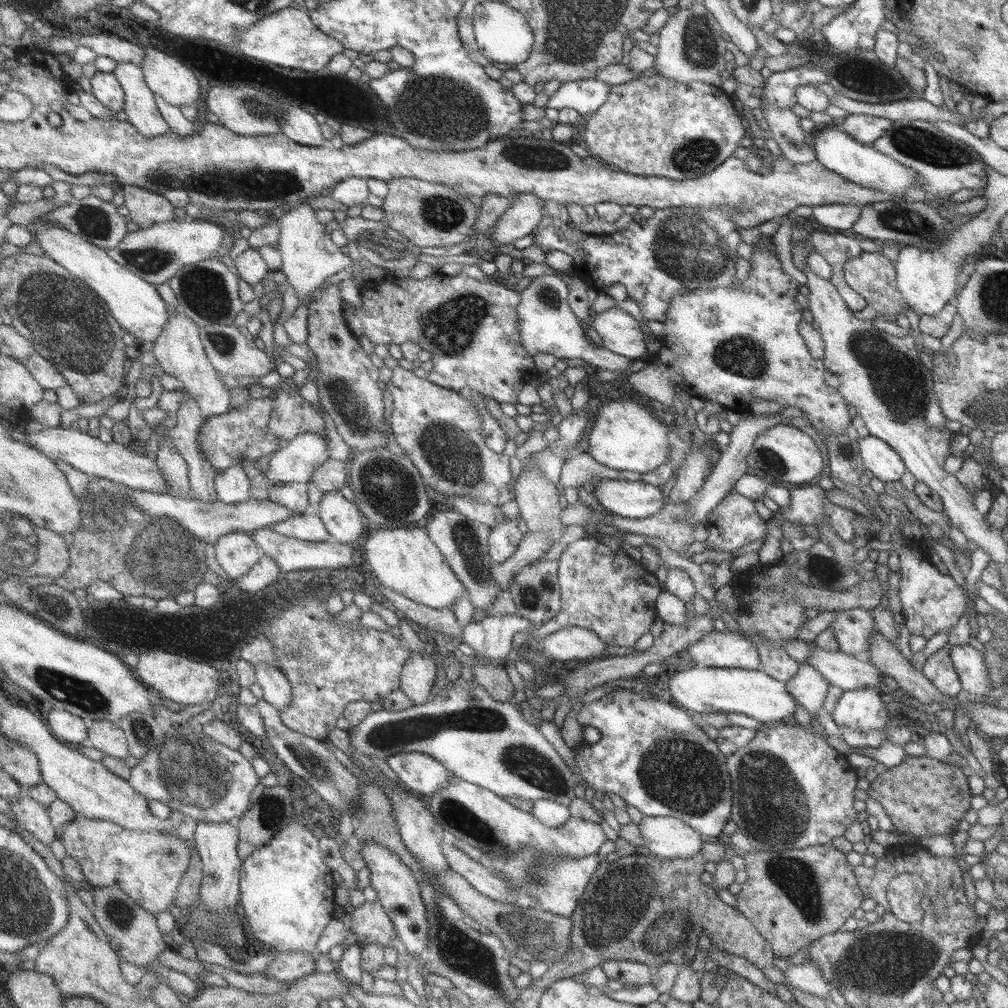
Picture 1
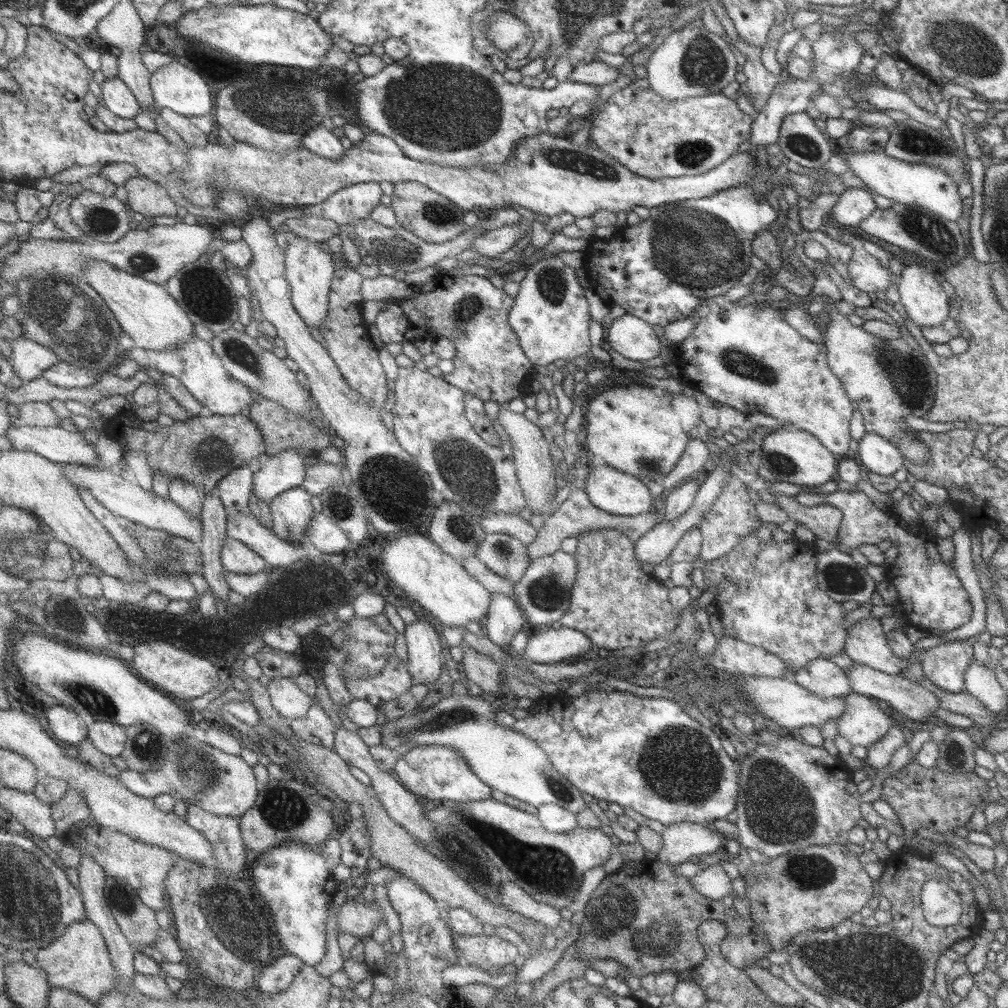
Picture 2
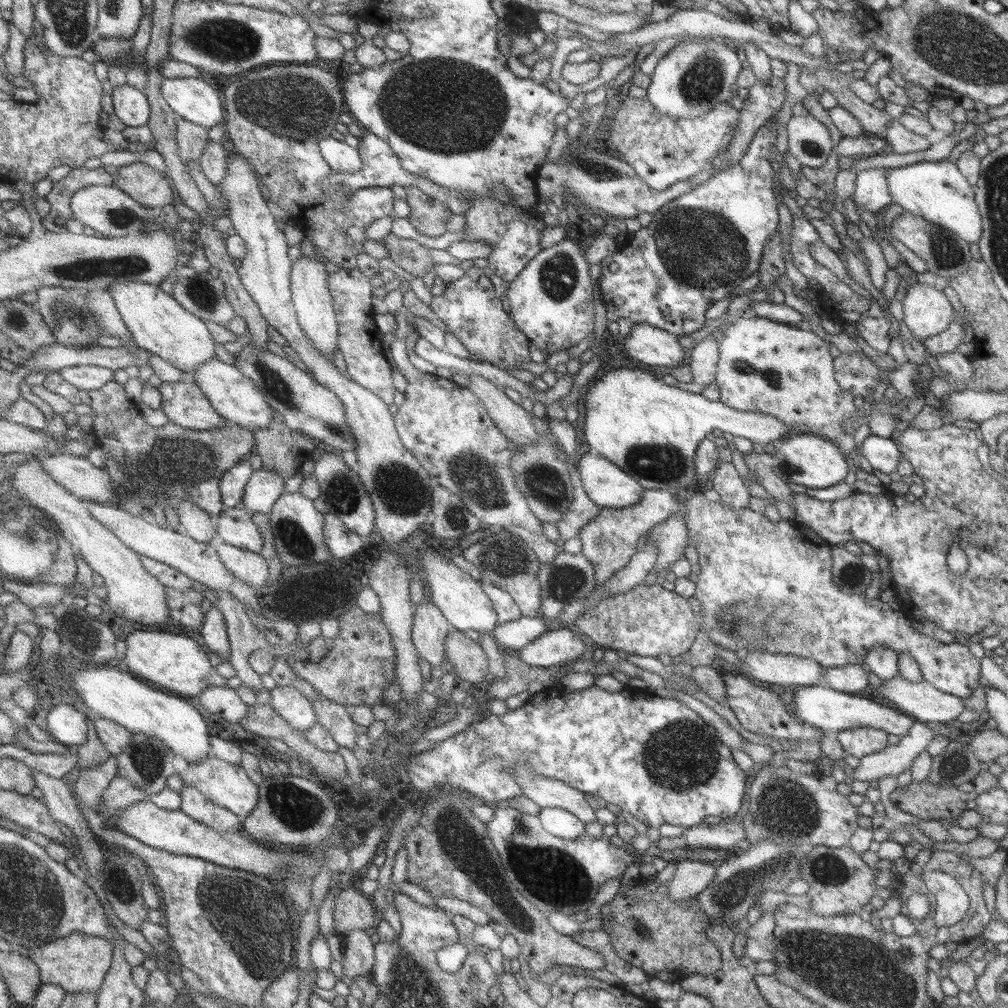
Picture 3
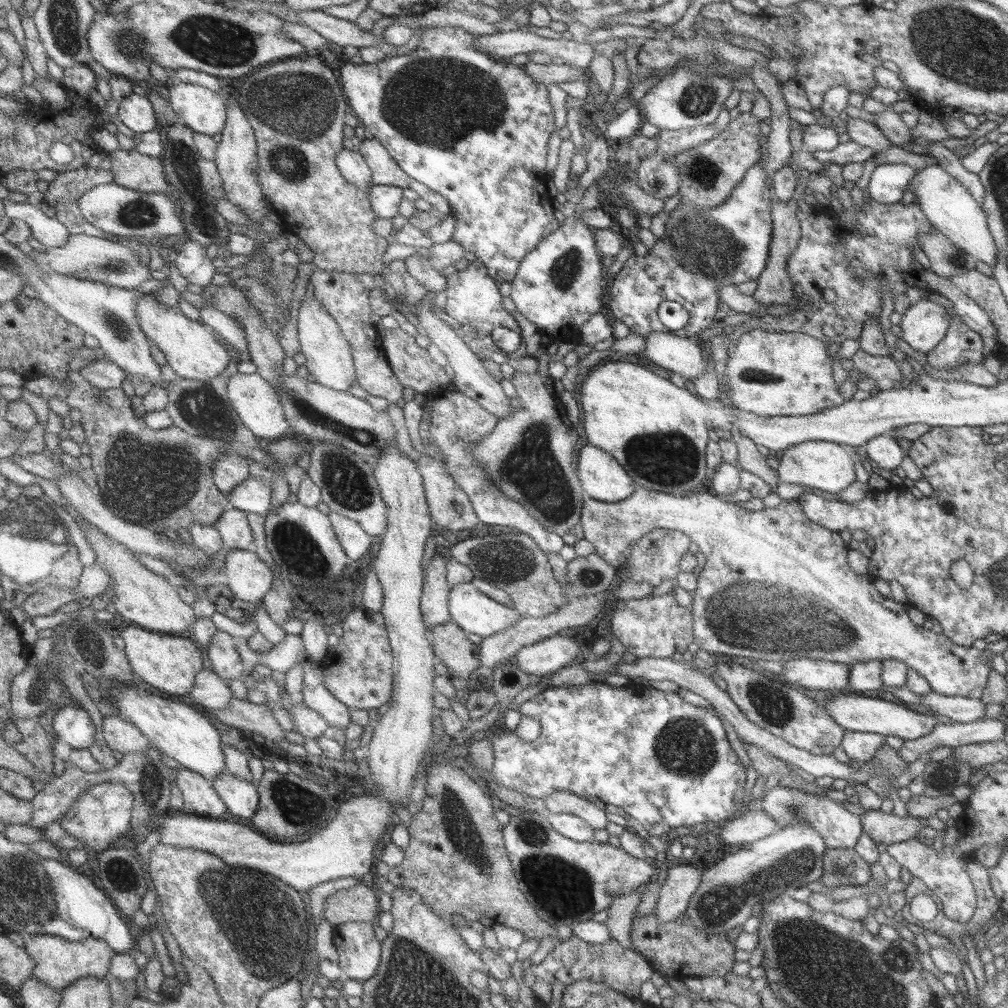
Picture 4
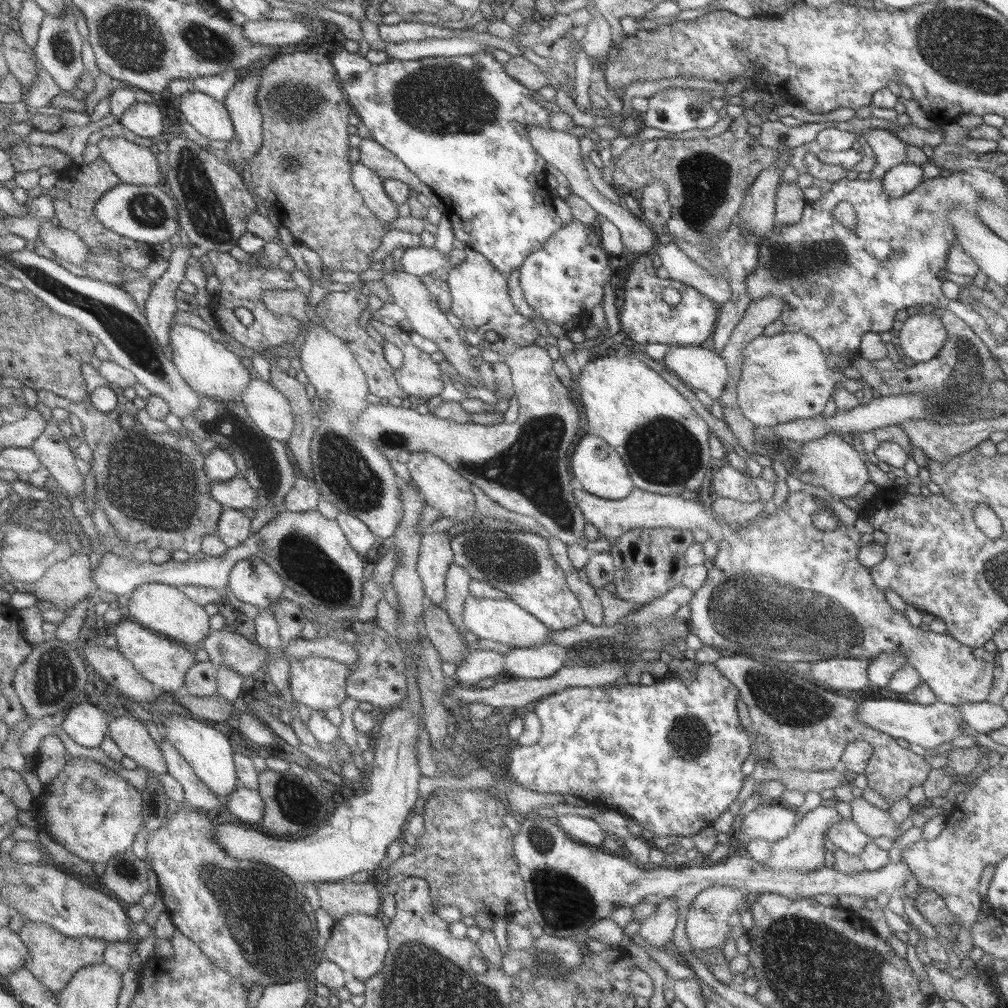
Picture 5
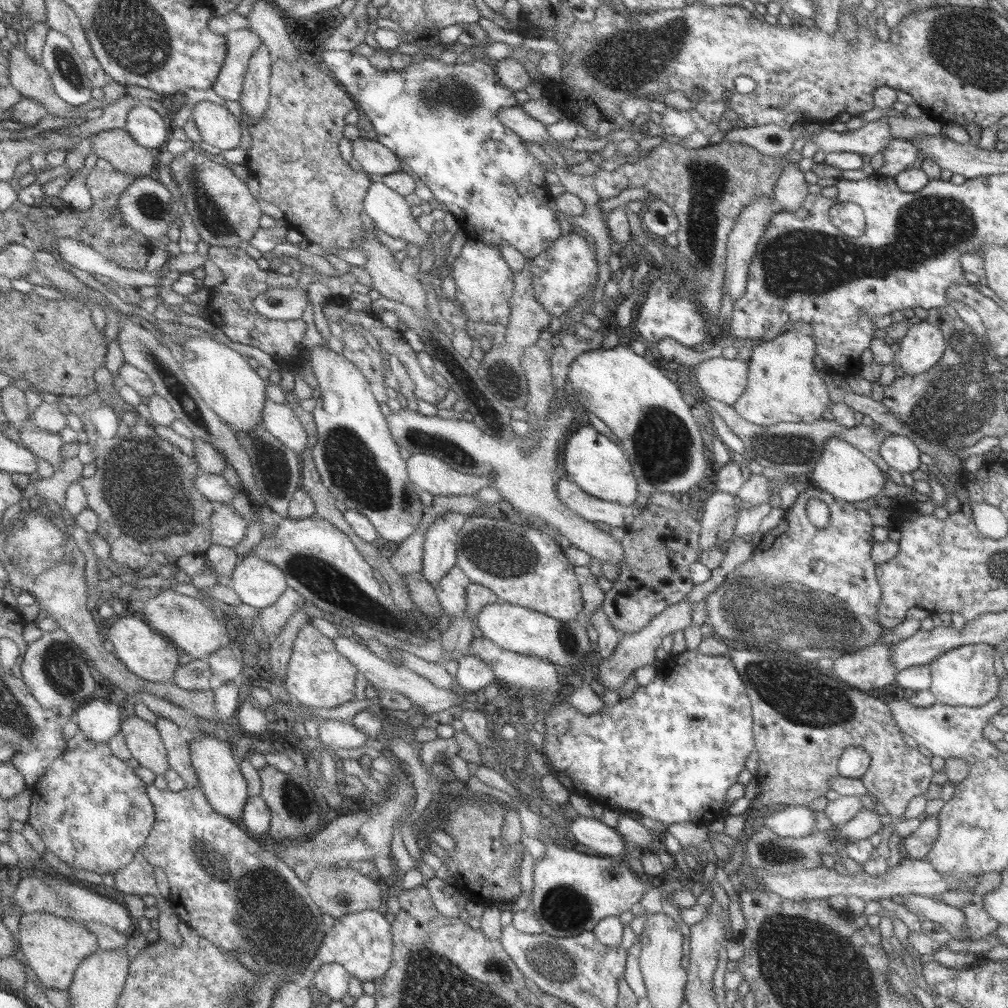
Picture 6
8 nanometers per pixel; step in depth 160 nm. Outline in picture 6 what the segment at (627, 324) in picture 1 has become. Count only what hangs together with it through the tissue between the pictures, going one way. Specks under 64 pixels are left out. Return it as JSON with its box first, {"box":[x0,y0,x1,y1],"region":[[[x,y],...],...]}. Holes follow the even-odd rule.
{"box":[690,357,746,406],"region":[[[722,357],[701,361],[690,368],[694,386],[701,395],[731,406],[743,393],[746,371],[746,363]]]}

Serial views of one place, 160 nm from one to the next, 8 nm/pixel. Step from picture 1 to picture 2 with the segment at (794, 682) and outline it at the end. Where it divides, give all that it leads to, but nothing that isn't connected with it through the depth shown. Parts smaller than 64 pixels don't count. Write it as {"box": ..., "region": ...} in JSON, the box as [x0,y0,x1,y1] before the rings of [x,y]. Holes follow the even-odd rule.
{"box":[791,659,852,698],"region":[[[829,659],[806,662],[793,673],[791,680],[819,698],[844,697],[852,692],[846,672]]]}

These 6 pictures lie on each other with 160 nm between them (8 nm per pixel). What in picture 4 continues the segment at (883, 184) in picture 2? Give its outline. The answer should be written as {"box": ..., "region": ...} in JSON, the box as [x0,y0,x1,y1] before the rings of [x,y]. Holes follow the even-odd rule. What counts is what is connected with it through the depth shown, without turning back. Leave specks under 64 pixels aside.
{"box":[907,165,997,267],"region":[[[930,165],[916,170],[907,189],[913,190],[913,203],[917,203],[934,230],[977,261],[990,267],[995,264],[997,249],[987,228],[986,214],[960,182],[951,178],[939,165]]]}

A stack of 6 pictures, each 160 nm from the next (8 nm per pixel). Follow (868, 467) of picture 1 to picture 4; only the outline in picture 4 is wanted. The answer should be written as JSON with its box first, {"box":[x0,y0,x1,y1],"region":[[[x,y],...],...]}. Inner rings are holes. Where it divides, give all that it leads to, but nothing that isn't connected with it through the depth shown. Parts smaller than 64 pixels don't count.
{"box":[865,434,905,471],"region":[[[890,434],[871,438],[865,444],[866,458],[870,464],[892,471],[900,466],[905,452],[897,445],[897,440]]]}

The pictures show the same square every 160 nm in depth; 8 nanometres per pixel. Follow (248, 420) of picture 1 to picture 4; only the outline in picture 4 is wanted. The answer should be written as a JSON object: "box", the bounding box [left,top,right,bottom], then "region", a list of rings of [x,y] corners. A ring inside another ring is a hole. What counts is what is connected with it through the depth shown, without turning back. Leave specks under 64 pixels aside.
{"box":[25,371,231,534],"region":[[[79,371],[69,372],[69,380],[71,380],[71,387],[65,387],[53,378],[34,377],[25,381],[25,387],[46,401],[53,400],[53,398],[59,399],[70,408],[81,412],[80,423],[84,428],[85,442],[92,458],[91,474],[100,488],[99,496],[108,508],[127,522],[141,524],[159,534],[163,534],[167,528],[175,531],[185,528],[189,531],[189,528],[197,523],[203,526],[214,526],[220,520],[231,503],[229,497],[225,496],[214,482],[214,468],[216,462],[227,452],[224,448],[229,448],[228,442],[193,436],[173,425],[164,430],[153,430],[143,420],[135,417],[133,402],[123,392],[123,388],[98,391],[97,386],[87,382]]]}

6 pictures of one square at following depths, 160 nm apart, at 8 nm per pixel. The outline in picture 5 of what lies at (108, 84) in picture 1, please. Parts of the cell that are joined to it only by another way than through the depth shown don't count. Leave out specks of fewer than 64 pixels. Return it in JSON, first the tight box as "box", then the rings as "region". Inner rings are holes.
{"box":[120,102,168,138],"region":[[[154,102],[135,103],[124,111],[120,123],[143,138],[155,138],[168,131],[165,116]]]}

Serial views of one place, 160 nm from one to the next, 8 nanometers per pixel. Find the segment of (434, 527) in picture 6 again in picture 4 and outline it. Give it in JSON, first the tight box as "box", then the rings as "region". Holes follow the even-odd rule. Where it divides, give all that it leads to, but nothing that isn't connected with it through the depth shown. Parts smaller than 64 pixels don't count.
{"box":[421,554,451,630],"region":[[[436,554],[426,564],[421,606],[429,630],[450,621],[451,586],[448,581],[450,559],[451,557]]]}

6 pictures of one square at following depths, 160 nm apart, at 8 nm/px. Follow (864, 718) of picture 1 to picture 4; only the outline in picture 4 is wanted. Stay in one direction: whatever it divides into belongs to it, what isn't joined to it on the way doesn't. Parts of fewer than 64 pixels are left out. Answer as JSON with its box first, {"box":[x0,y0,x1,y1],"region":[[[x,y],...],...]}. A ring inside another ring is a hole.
{"box":[839,731,883,762],"region":[[[845,731],[839,747],[850,761],[868,762],[883,743],[883,739],[877,733]]]}

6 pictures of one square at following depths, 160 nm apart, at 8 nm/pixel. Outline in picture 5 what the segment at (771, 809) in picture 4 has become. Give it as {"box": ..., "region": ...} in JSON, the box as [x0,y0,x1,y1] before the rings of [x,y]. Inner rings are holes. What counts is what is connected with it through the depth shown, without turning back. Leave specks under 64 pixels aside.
{"box":[825,818,869,856],"region":[[[839,818],[826,832],[825,841],[831,849],[841,850],[849,855],[858,856],[869,838],[859,831],[859,828],[851,820]]]}

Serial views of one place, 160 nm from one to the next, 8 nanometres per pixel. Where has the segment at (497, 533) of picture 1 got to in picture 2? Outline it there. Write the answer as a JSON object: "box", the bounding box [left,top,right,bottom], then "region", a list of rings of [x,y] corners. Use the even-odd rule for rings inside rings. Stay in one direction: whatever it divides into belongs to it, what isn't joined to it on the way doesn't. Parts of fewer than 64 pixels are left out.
{"box":[476,533,531,585],"region":[[[493,533],[481,542],[476,556],[492,572],[504,576],[515,585],[531,563],[526,547],[521,539],[513,538],[513,535]]]}

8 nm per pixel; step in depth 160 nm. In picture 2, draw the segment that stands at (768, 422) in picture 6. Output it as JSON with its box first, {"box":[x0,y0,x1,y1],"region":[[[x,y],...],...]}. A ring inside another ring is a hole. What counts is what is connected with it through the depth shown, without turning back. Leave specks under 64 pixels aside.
{"box":[675,294,854,454],"region":[[[718,294],[711,298],[702,298],[700,304],[692,310],[692,317],[695,326],[691,333],[687,335],[687,338],[681,342],[682,347],[677,348],[678,354],[675,360],[677,368],[681,370],[681,376],[684,379],[684,383],[694,390],[703,393],[705,397],[714,400],[720,405],[727,405],[737,411],[740,411],[745,416],[757,412],[759,414],[770,416],[774,418],[779,424],[793,428],[794,430],[801,430],[806,434],[813,436],[817,439],[829,452],[833,454],[845,454],[847,452],[847,446],[849,444],[850,436],[848,434],[848,426],[854,411],[854,406],[849,402],[845,392],[839,383],[839,380],[831,374],[826,364],[825,348],[823,343],[815,344],[815,342],[809,342],[805,340],[803,335],[800,335],[793,327],[789,326],[787,322],[783,320],[782,311],[778,309],[772,309],[771,307],[756,307],[758,304],[746,303],[746,305],[740,306],[736,302],[727,301],[724,299],[724,294]]]}

